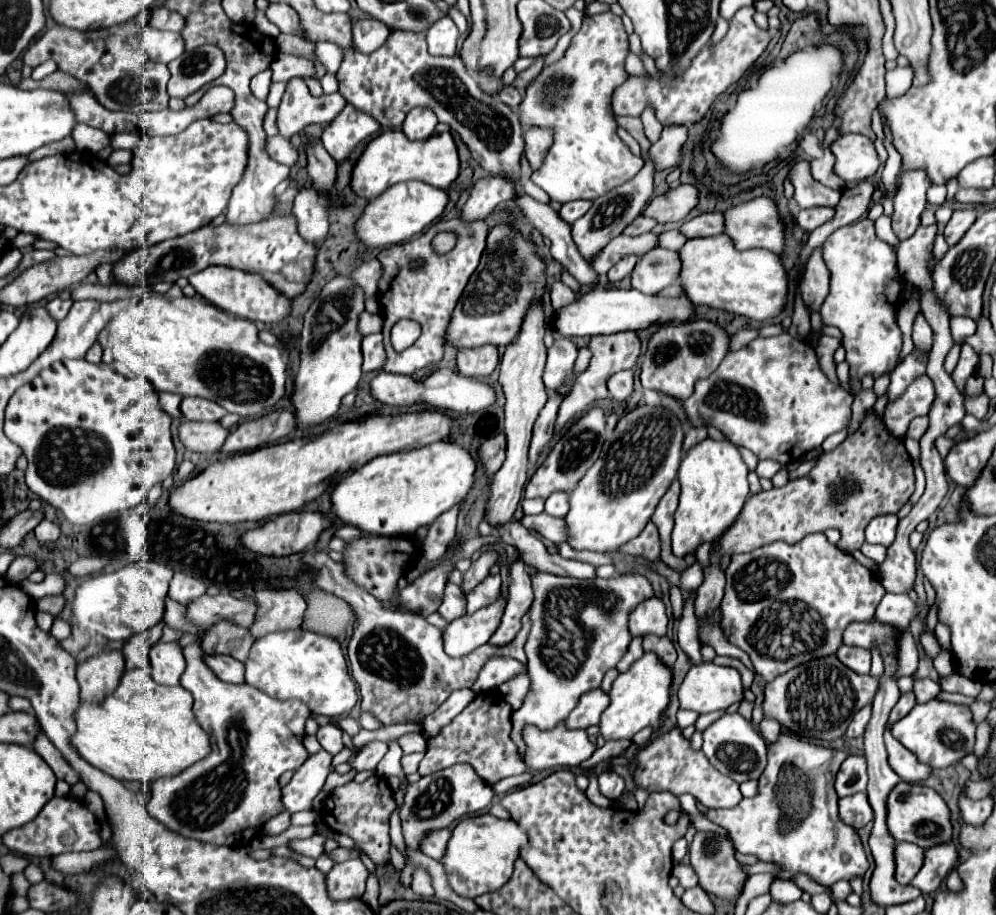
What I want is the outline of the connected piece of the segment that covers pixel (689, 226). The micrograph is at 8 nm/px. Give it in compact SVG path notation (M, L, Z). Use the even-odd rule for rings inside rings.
M718 211L712 213L702 213L678 227L678 231L692 239L692 237L710 237L710 235L720 235L724 231L724 217Z

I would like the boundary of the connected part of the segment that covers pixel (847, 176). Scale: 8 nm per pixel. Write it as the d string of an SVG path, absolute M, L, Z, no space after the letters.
M840 135L830 145L830 151L834 155L834 173L846 183L870 179L884 165L876 155L874 143L864 135Z

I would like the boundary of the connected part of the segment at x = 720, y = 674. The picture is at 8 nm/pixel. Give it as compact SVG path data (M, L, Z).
M714 663L694 665L678 689L680 709L710 713L728 709L744 699L744 685L734 667Z

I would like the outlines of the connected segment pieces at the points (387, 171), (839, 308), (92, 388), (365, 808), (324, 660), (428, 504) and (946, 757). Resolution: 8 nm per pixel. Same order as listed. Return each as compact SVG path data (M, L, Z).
M388 129L382 131L378 137L374 137L358 157L352 169L350 189L354 191L354 195L362 199L374 199L380 193L384 193L390 185L408 179L416 179L440 189L448 189L450 183L458 177L458 171L460 171L458 151L450 133L438 133L424 141L408 141L402 131Z
M860 219L838 227L822 243L822 259L830 271L830 295L820 307L824 325L834 325L842 331L850 377L862 379L866 373L880 377L892 371L902 349L902 333L894 319L894 309L900 297L900 275L894 249L880 241L874 233L874 221Z
M56 361L40 371L30 383L22 385L6 407L4 433L20 445L28 459L26 483L46 503L64 513L70 523L86 525L102 521L110 513L136 507L146 499L154 483L172 475L176 451L170 437L172 417L160 407L158 391L144 377L134 375L122 363Z
M370 777L364 783L350 781L332 791L322 809L322 821L336 833L348 835L356 841L356 845L378 865L386 865L390 861L390 835L388 821L392 811L396 809L394 791L390 789L384 777Z
M306 629L268 633L256 639L246 659L246 683L274 699L300 699L312 713L324 717L348 715L358 701L356 685L348 673L340 643Z
M438 441L420 449L412 451L400 451L400 453L390 453L390 455L380 455L366 465L362 465L356 471L346 473L330 493L332 501L332 511L342 523L358 527L368 533L376 535L410 535L422 525L434 523L438 515L448 511L450 507L458 505L466 493L470 491L474 483L474 471L476 471L476 461L470 457L466 449L460 445L454 445L450 441Z
M932 699L928 703L916 703L906 717L898 719L892 725L890 731L908 751L916 753L918 761L928 763L934 769L954 765L964 755L974 751L976 725L972 723L972 713L966 705L954 705L940 699Z

